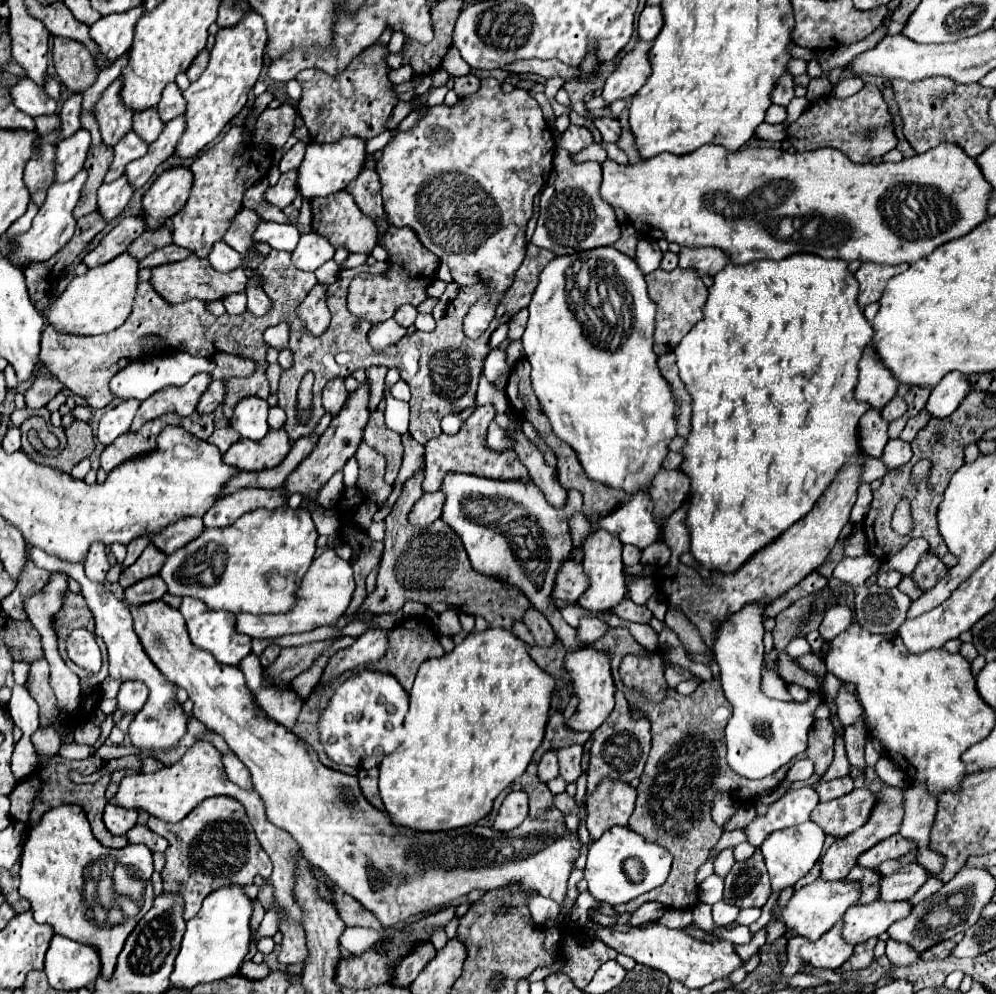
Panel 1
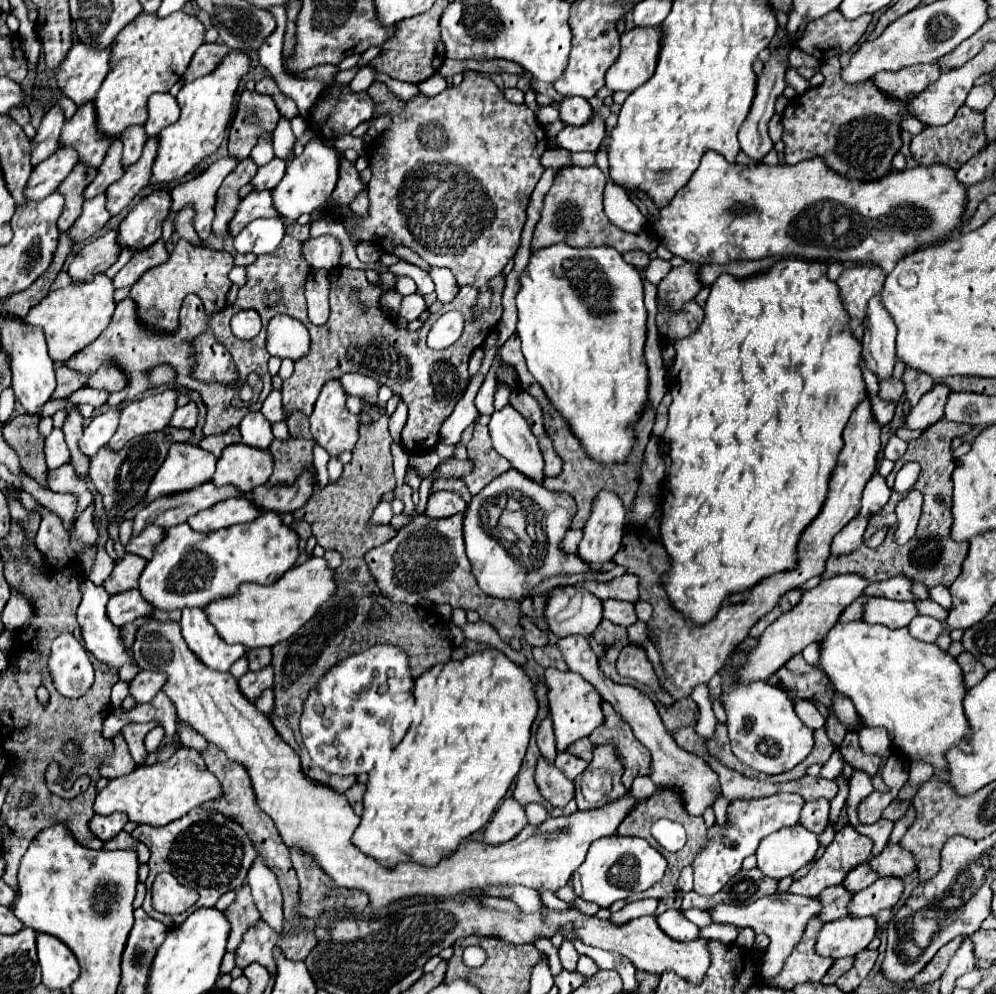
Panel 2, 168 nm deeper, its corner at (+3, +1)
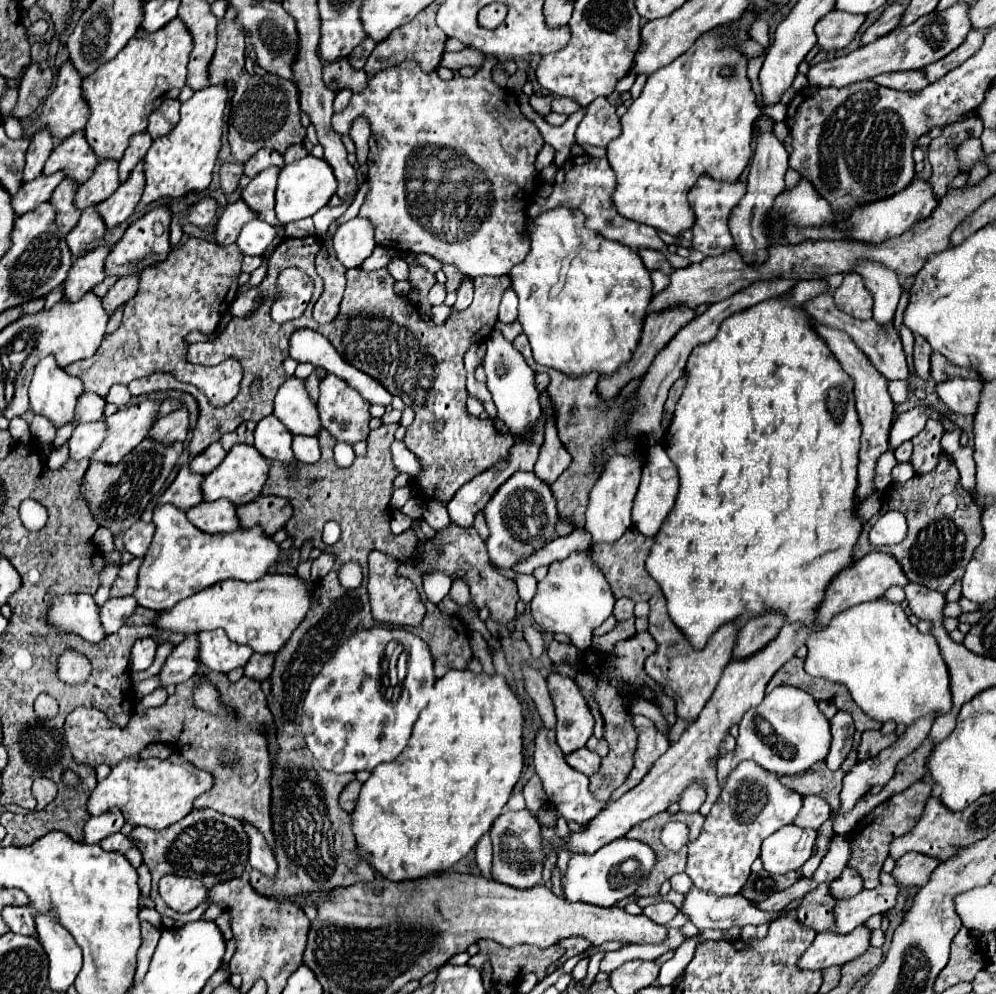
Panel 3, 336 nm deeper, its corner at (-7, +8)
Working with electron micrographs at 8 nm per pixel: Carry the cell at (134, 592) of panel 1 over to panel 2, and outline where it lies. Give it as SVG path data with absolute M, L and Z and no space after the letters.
M128 589L118 595L112 595L108 601L108 617L114 625L126 625L138 617L146 617L154 611L154 607L142 597L138 589Z

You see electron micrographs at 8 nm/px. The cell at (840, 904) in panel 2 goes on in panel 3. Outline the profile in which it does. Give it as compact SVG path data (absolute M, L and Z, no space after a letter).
M820 884L818 888L814 888L802 898L796 910L796 918L800 924L812 928L818 934L826 932L832 928L832 906L834 904L836 900L828 894L828 884Z

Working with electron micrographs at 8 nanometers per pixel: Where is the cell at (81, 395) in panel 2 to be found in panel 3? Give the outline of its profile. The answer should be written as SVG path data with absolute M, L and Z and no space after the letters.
M114 386L108 394L108 402L116 404L116 406L126 406L130 402L130 398L132 398L132 394L126 386Z

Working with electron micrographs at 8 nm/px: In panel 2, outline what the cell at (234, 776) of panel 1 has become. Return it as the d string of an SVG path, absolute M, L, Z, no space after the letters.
M178 721L178 731L180 731L180 739L182 739L184 747L198 749L198 751L206 751L208 749L208 741L200 733L196 733L190 725Z

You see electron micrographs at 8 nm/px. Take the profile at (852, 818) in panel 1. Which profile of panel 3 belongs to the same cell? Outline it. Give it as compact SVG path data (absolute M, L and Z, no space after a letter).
M804 796L802 810L794 818L792 824L800 828L814 828L818 830L830 816L830 806L820 796Z

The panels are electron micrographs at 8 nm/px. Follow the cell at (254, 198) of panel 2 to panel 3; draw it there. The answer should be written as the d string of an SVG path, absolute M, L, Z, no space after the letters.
M234 202L234 204L228 204L222 212L222 216L216 220L214 224L214 238L216 238L216 244L218 246L228 246L228 244L234 244L238 234L240 234L240 228L244 226L244 222L250 222L252 218L256 218L256 214L252 214L252 210L248 210L248 206L244 206L244 202Z

